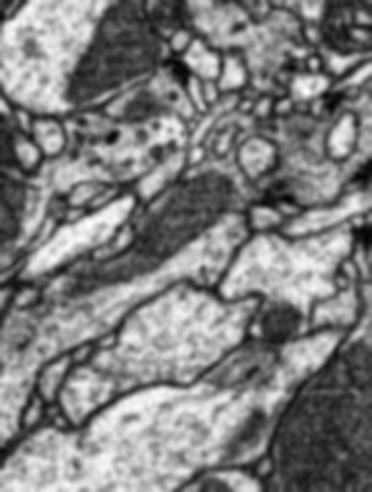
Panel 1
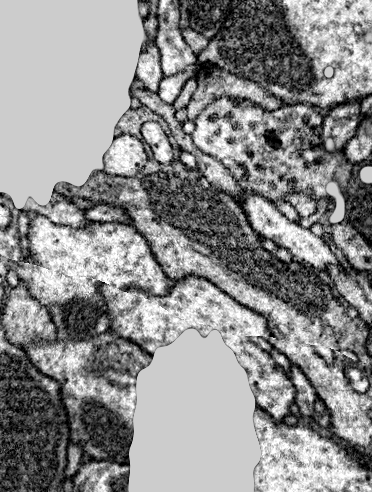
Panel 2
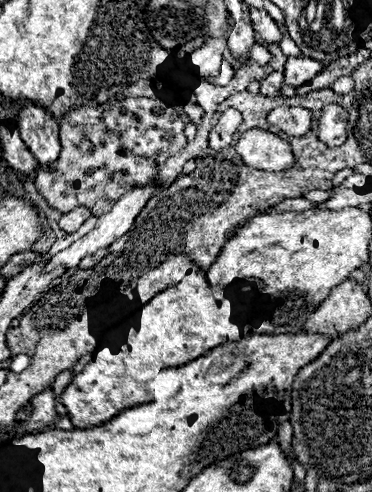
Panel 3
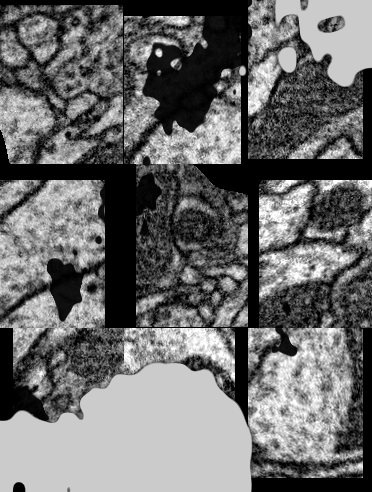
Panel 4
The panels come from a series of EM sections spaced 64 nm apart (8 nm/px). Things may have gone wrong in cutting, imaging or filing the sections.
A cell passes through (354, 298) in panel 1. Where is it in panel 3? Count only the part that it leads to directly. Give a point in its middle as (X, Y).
(349, 307)

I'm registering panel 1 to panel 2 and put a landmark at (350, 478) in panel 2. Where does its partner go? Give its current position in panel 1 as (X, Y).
(0, 472)

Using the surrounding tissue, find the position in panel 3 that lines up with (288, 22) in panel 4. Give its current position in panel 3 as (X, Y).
(158, 149)

